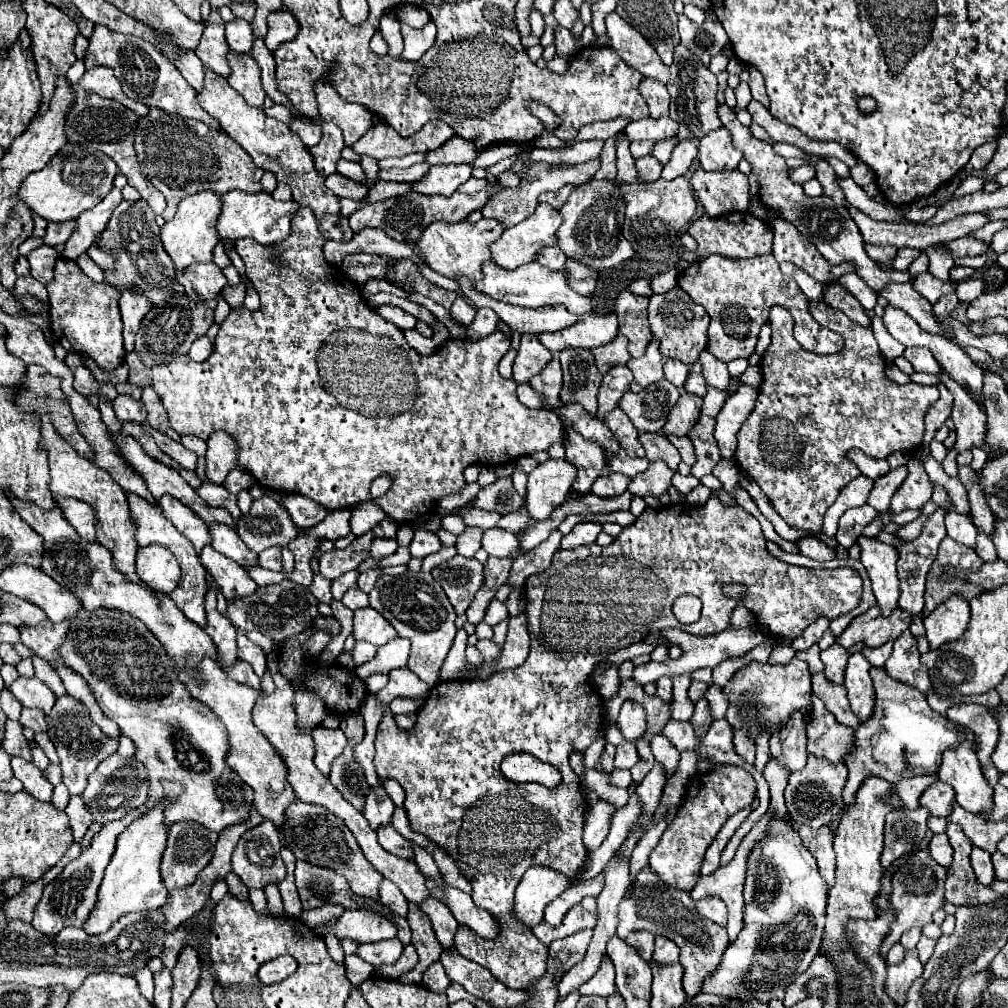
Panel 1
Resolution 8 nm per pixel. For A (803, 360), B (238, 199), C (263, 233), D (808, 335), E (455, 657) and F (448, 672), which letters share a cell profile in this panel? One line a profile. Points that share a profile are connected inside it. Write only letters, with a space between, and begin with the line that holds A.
A
B C
D
E F

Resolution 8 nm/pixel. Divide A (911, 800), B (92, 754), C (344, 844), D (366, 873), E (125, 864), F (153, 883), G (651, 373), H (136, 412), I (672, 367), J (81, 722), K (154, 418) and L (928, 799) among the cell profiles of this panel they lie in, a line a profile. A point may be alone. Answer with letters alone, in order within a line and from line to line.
A
B J
C D
E F
G
H
I
K
L

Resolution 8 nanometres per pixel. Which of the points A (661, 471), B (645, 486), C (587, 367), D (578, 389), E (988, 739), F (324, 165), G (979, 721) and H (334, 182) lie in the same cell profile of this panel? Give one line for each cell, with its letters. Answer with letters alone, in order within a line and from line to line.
A B
C D
E G
F
H

